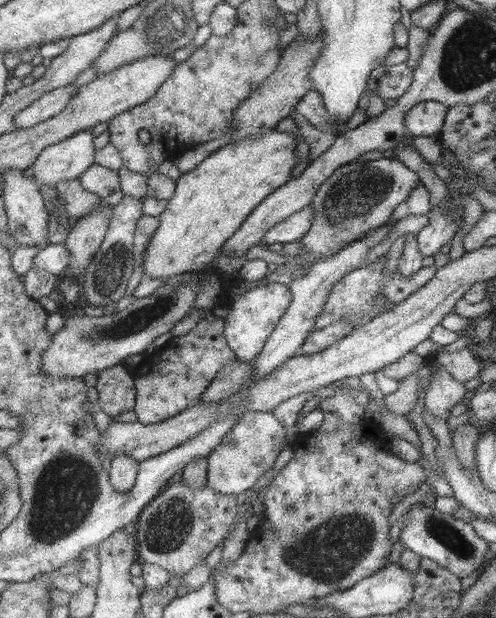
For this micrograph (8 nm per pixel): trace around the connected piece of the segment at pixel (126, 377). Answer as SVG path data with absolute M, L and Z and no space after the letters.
M115 364L96 374L98 408L109 417L132 410L135 402L133 378L123 364Z

